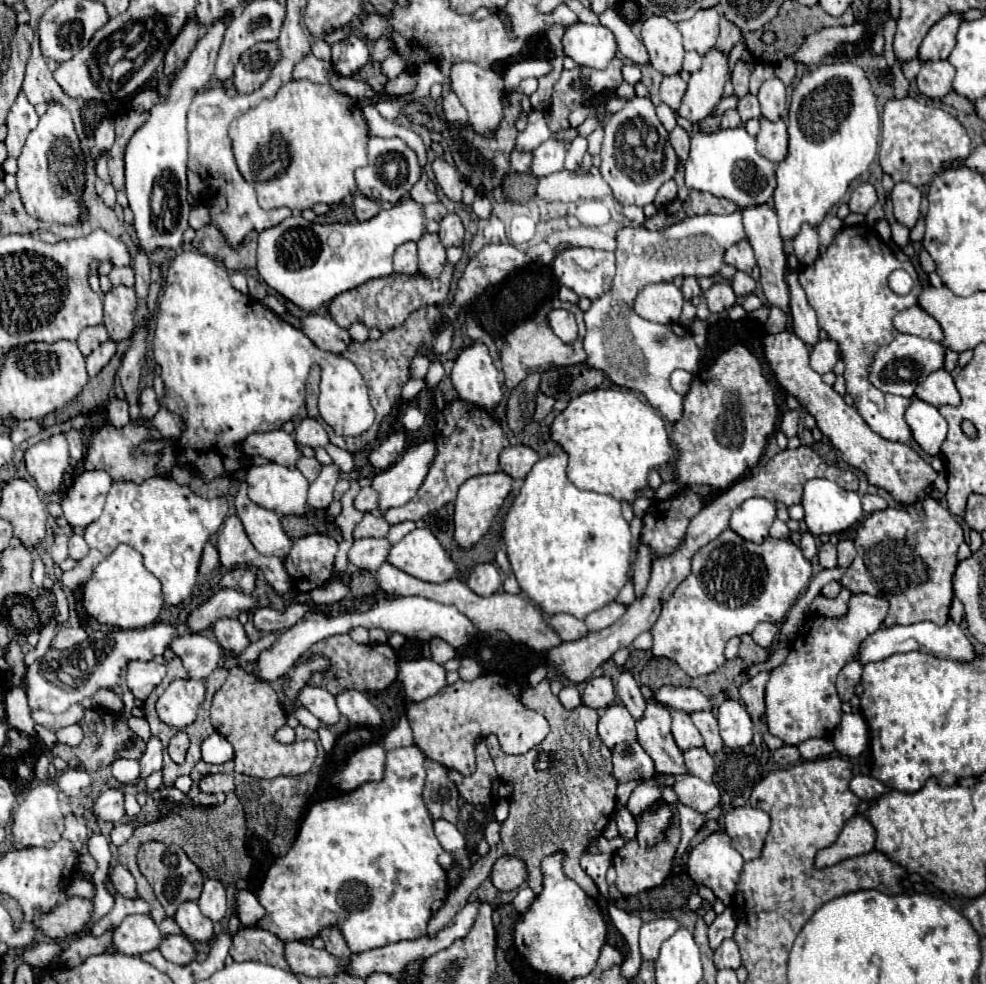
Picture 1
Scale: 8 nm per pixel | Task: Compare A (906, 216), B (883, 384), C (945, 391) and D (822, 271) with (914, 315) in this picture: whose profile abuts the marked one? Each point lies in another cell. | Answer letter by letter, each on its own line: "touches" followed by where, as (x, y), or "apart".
A: apart
B: touches (920, 337)
C: apart
D: touches (897, 313)

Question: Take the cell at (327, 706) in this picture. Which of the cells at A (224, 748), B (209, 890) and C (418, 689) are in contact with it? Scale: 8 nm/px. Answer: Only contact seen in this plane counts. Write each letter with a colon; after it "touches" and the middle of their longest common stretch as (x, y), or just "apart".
A: apart
B: apart
C: apart

